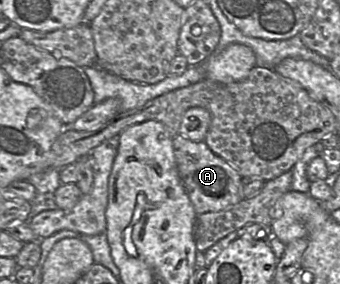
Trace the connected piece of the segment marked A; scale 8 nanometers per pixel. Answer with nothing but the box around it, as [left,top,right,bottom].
[173,135,244,215]

